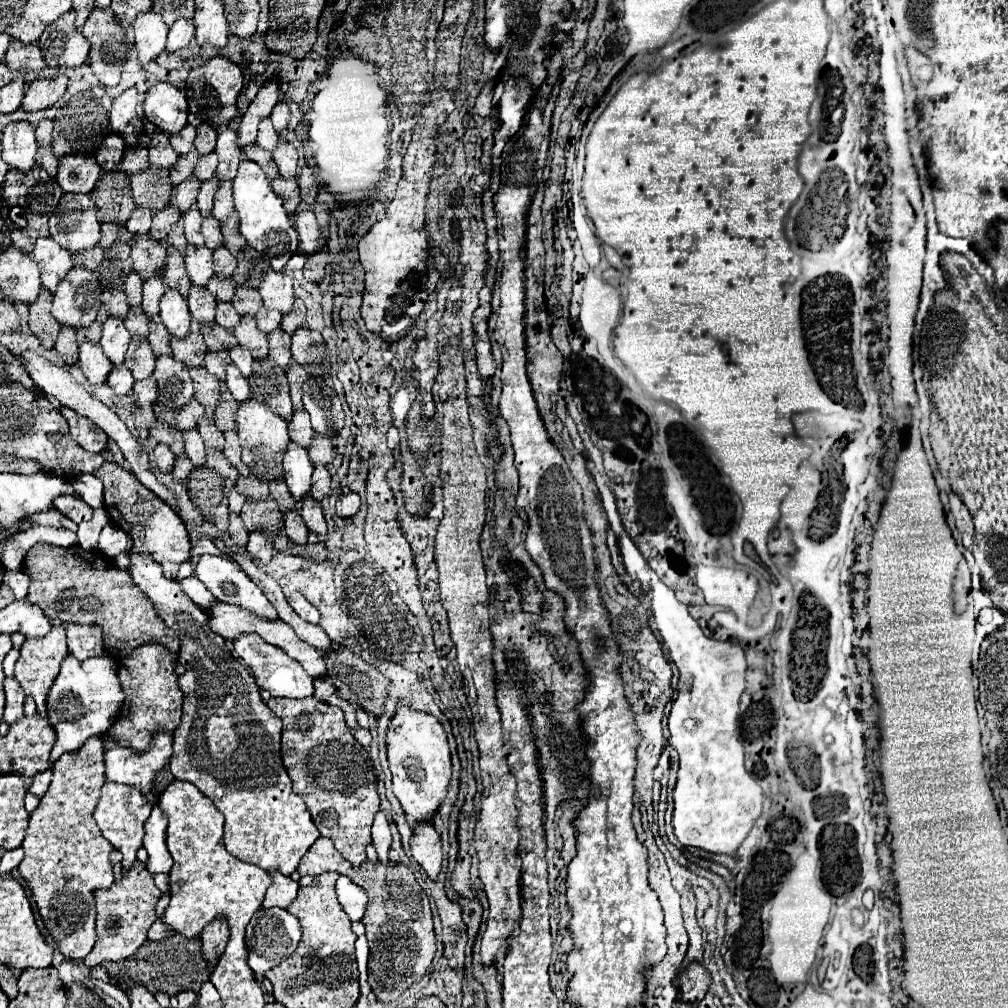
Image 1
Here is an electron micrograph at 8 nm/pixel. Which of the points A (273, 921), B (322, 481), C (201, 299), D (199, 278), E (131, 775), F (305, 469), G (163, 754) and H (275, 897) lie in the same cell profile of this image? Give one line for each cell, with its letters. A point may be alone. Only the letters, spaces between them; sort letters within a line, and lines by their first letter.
A
B
C
D
E G
F
H

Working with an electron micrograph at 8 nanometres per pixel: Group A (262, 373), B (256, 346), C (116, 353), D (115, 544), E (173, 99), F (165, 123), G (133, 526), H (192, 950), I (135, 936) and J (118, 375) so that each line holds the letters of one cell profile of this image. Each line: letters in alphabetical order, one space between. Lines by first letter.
A
B
C
D
E F
G
H
I
J

